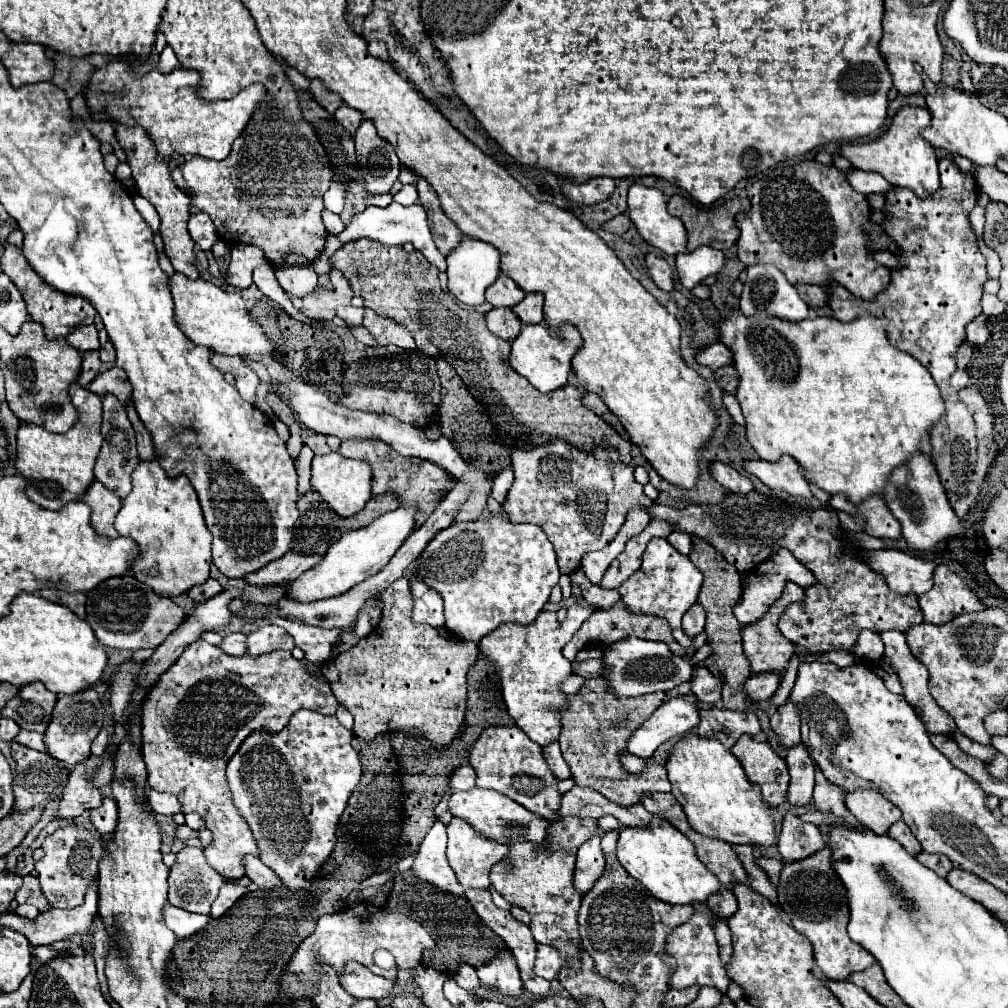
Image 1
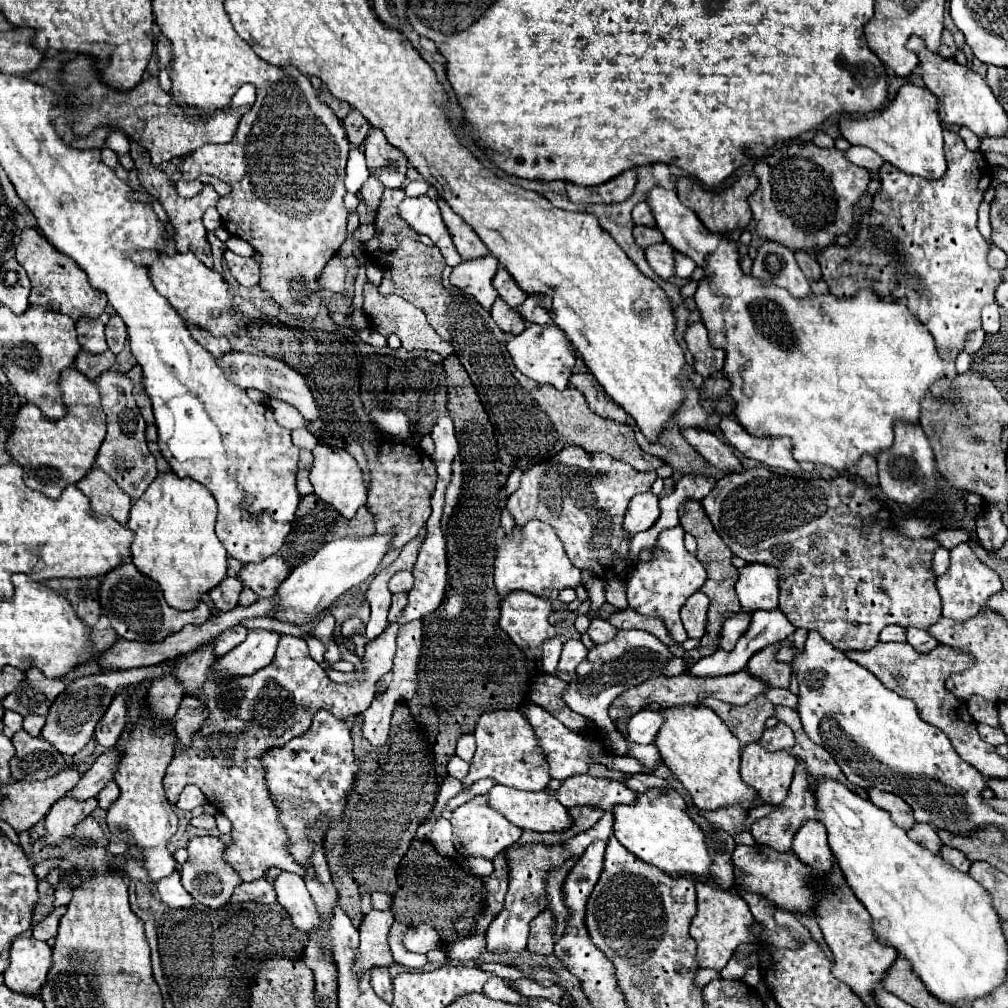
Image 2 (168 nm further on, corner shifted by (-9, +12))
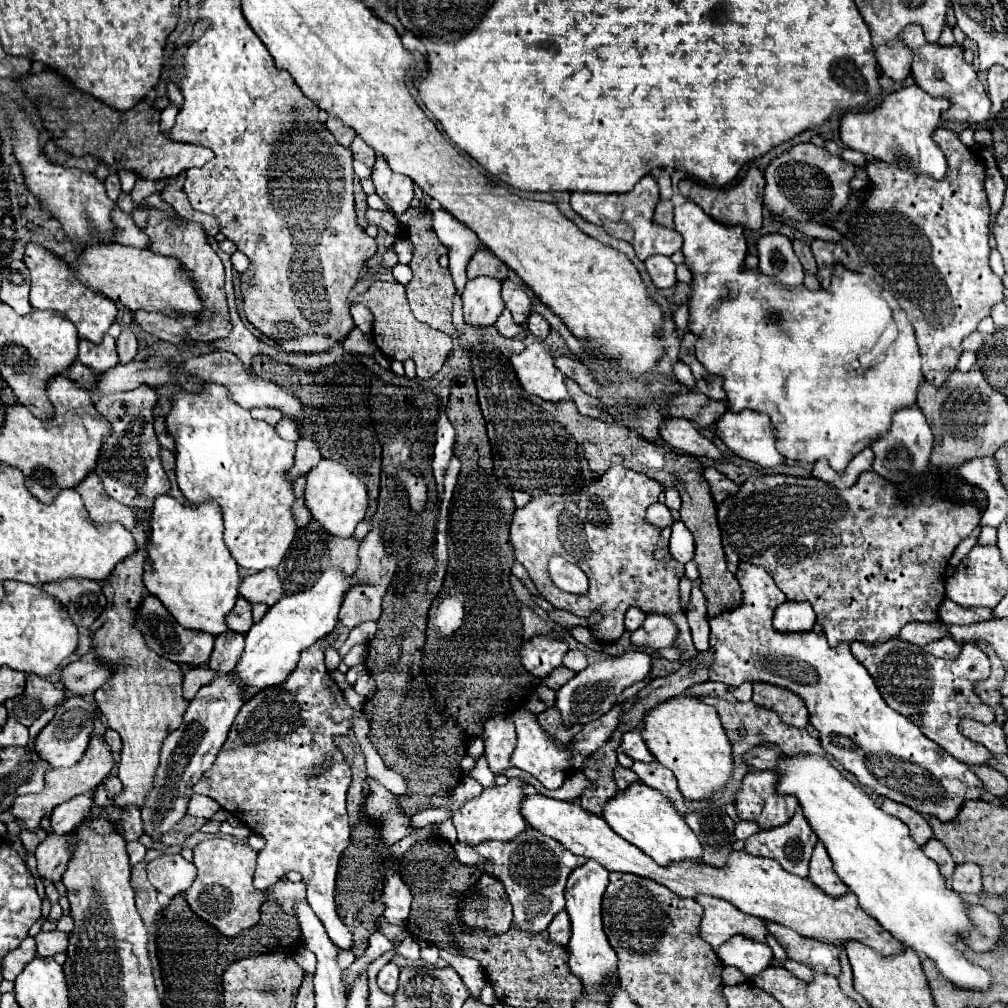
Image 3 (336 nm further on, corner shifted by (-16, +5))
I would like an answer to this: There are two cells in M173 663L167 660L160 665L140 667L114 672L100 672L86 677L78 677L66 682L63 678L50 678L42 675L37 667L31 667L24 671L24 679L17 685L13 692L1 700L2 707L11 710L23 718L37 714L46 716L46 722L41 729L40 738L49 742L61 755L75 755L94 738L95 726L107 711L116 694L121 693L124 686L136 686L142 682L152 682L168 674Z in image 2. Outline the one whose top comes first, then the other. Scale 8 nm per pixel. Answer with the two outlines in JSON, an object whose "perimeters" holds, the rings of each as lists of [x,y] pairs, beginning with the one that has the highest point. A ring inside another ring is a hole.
{"perimeters":[[[[167,660],[160,665],[100,672],[98,675],[92,674],[68,681],[66,689],[55,698],[51,707],[49,707],[40,738],[45,739],[45,742],[49,742],[50,746],[56,748],[61,755],[69,759],[70,756],[81,751],[91,738],[94,738],[95,726],[107,711],[116,694],[121,693],[124,686],[136,686],[136,684],[142,682],[152,682],[154,679],[168,674],[172,666],[173,663]]],[[[37,667],[27,669],[24,675],[17,688],[1,700],[2,707],[23,718],[32,714],[46,716],[55,698],[66,689],[67,682],[63,678],[45,677]]]]}

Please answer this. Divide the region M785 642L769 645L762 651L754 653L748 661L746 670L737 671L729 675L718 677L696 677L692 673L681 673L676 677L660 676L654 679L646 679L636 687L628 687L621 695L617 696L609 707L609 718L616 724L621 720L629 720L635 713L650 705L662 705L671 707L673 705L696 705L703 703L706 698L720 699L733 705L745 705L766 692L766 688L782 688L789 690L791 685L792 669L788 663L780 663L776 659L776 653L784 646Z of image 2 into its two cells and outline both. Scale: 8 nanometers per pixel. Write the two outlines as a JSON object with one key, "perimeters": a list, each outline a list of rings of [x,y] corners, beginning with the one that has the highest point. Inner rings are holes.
{"perimeters":[[[[785,642],[769,645],[762,651],[754,653],[748,661],[746,670],[750,678],[765,683],[768,688],[782,688],[789,690],[791,685],[792,669],[788,663],[780,663],[776,653]]],[[[747,670],[737,671],[729,675],[720,675],[718,677],[696,677],[692,673],[681,673],[676,677],[660,676],[654,679],[646,679],[636,687],[628,687],[621,695],[617,696],[609,707],[609,718],[616,724],[621,720],[629,720],[635,713],[642,709],[649,708],[650,705],[662,705],[671,707],[673,705],[696,705],[703,703],[706,698],[720,699],[733,705],[745,705],[757,697],[757,695],[766,692],[766,684],[758,682],[757,679],[750,678]]]]}

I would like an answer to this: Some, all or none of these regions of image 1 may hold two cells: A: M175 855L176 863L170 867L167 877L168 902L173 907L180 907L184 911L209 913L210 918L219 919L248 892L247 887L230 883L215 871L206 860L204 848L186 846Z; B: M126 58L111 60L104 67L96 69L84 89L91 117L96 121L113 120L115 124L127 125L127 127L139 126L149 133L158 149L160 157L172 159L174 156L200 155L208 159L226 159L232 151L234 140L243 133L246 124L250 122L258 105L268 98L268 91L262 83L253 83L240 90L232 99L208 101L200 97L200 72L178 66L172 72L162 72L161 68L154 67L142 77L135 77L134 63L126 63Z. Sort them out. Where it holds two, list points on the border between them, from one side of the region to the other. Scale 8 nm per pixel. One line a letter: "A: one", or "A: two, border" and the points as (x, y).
A: two, border (226, 879), (212, 901), (208, 912)
B: one

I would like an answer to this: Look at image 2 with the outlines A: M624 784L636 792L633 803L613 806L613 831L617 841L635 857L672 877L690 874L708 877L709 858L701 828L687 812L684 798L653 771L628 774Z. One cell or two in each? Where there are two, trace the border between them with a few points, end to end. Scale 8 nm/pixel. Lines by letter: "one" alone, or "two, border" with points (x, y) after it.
A: two, border (667, 786), (650, 786), (636, 794)

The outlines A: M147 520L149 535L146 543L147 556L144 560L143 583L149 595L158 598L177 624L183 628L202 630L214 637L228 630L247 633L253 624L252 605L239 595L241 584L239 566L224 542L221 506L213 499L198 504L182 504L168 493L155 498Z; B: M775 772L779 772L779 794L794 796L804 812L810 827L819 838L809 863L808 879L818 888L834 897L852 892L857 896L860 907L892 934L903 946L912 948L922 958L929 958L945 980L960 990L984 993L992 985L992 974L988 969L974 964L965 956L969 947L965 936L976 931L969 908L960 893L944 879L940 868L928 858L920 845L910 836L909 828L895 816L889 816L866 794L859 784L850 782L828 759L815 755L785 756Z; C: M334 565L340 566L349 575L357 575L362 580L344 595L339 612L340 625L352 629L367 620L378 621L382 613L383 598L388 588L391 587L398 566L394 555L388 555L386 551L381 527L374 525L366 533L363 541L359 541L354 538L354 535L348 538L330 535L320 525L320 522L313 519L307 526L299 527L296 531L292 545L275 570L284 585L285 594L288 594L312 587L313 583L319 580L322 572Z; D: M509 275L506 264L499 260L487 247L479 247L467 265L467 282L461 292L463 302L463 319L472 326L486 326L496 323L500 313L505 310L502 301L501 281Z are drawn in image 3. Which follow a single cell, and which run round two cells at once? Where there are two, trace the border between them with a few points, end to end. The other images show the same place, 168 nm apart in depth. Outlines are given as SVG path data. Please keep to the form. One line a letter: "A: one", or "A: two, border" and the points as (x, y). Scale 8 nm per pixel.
A: two, border (238, 594), (231, 609), (224, 617), (224, 623), (229, 629)
B: two, border (819, 841), (823, 843), (828, 852), (833, 870), (847, 885), (849, 890)
C: two, border (361, 541), (357, 552), (358, 565), (355, 569), (355, 574)
D: two, border (467, 279), (479, 275), (487, 275), (493, 276), (500, 281)

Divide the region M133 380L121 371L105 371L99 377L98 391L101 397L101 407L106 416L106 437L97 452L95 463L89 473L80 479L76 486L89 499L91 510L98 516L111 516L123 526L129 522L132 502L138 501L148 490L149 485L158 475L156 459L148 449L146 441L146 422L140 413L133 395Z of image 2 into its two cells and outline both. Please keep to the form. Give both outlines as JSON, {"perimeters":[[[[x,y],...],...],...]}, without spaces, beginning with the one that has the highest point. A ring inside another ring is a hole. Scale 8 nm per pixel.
{"perimeters":[[[[105,371],[99,377],[98,391],[106,416],[106,437],[97,452],[95,463],[135,502],[148,490],[157,477],[158,470],[156,459],[148,449],[146,422],[135,402],[133,388],[133,380],[121,371]]],[[[93,466],[76,486],[89,499],[94,513],[102,517],[111,516],[121,525],[127,526],[132,499],[114,484],[105,471]]]]}

